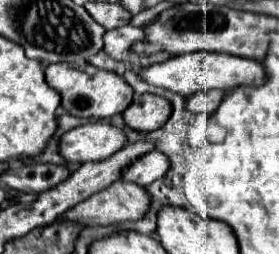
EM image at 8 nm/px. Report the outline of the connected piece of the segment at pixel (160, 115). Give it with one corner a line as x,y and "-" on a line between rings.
145,95
141,103
131,103
129,109
123,111
123,121
127,127
139,133
151,133
161,129
171,115
171,105
167,99
157,95

